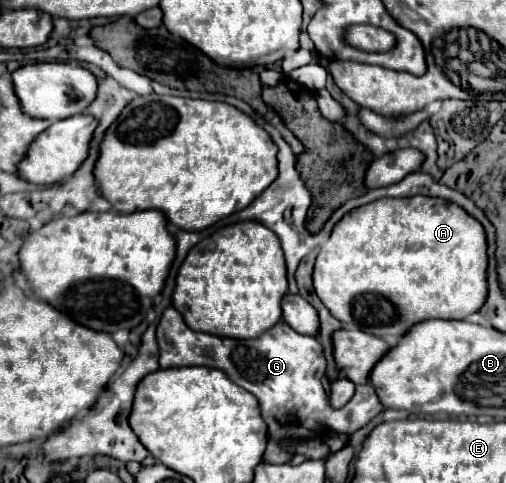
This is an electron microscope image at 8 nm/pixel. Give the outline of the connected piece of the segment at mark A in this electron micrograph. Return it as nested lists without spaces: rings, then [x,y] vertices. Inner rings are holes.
[[[411,196],[411,198],[381,198],[377,202],[365,204],[361,208],[355,208],[347,212],[333,228],[329,240],[321,246],[321,252],[315,262],[313,270],[313,284],[315,292],[321,298],[321,302],[329,308],[329,312],[349,330],[363,330],[373,336],[395,336],[403,338],[415,324],[429,320],[429,318],[453,318],[453,320],[465,320],[473,312],[479,312],[479,308],[485,304],[487,298],[487,238],[485,228],[477,218],[473,218],[469,212],[465,212],[461,206],[453,202],[445,202],[441,198],[429,198],[429,196]]]

